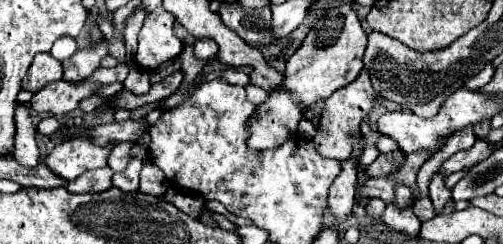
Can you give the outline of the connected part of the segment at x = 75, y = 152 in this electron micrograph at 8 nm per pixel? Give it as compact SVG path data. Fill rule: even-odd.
M71 138L61 144L57 144L45 158L45 166L63 178L65 182L75 180L87 170L95 168L105 168L107 166L107 156L113 146L93 146L85 138Z

